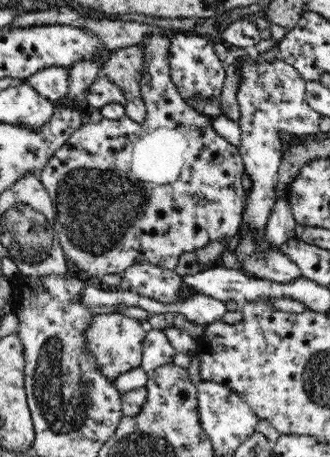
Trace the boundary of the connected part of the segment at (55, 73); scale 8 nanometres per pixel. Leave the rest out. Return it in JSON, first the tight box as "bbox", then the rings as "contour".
{"bbox":[23,68,69,104],"contour":[[[47,68],[28,76],[23,81],[33,90],[54,104],[63,101],[68,89],[69,68]]]}

